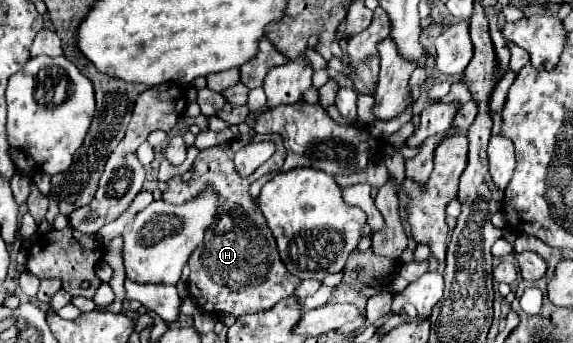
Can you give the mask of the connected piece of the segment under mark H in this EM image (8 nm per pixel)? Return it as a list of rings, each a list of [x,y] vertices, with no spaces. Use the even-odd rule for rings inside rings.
[[[280,135],[272,137],[276,141],[276,153],[250,177],[240,177],[232,167],[236,149],[232,147],[232,141],[228,141],[224,145],[216,145],[198,153],[194,161],[194,177],[190,179],[190,183],[182,183],[180,177],[168,181],[170,187],[164,193],[164,199],[170,203],[186,203],[186,199],[196,197],[204,187],[212,187],[220,195],[220,211],[216,211],[212,227],[208,227],[208,231],[204,233],[204,241],[188,259],[188,265],[192,269],[188,277],[188,293],[198,299],[200,309],[206,313],[230,313],[234,317],[260,313],[290,297],[300,285],[300,279],[288,273],[284,263],[280,261],[276,241],[266,225],[266,219],[260,213],[256,201],[248,195],[248,187],[252,181],[270,171],[280,171],[286,159]]]

